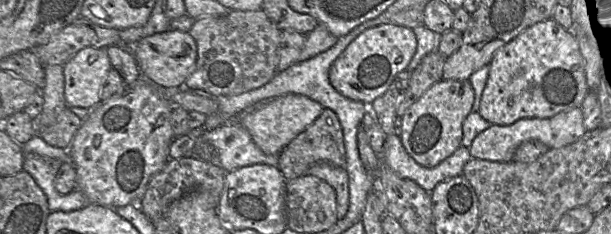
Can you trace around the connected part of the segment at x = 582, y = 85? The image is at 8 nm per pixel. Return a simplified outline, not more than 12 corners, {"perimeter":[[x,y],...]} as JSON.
{"perimeter":[[551,18],[493,56],[479,114],[497,126],[580,108],[574,36]]}

